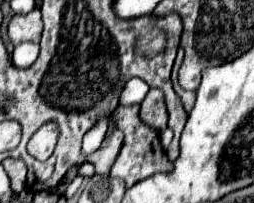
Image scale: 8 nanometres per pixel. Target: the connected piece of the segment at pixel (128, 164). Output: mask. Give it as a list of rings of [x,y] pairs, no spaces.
[[[119,105],[113,111],[111,117],[113,117],[115,127],[125,133],[125,143],[123,143],[115,163],[111,167],[111,175],[113,177],[121,177],[125,181],[125,185],[131,187],[131,185],[135,185],[141,179],[151,177],[153,173],[159,173],[159,171],[167,173],[167,171],[171,171],[171,161],[167,159],[167,153],[161,147],[159,133],[139,119],[139,105]]]

